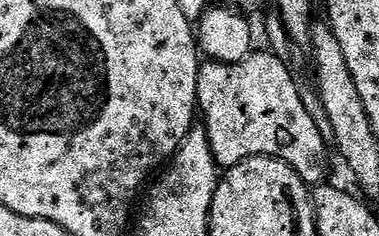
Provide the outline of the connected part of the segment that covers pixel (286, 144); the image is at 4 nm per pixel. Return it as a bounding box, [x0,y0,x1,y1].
[196,50,329,185]

